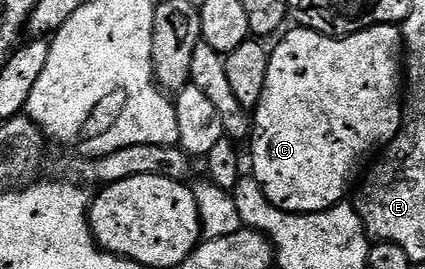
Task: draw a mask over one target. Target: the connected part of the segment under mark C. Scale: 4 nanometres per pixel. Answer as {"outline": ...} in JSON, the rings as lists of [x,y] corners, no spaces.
{"outline":[[[395,24],[370,26],[343,38],[330,38],[315,30],[294,29],[288,29],[278,39],[275,50],[273,46],[270,51],[265,92],[253,111],[249,170],[277,208],[290,214],[316,214],[340,205],[360,173],[359,165],[366,163],[380,148],[386,148],[402,128],[405,47],[402,29]]]}

